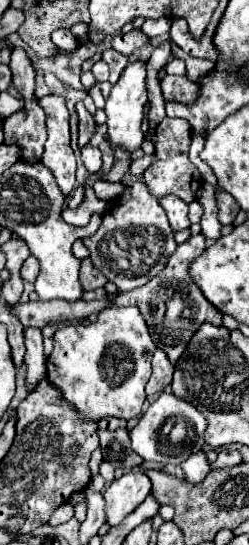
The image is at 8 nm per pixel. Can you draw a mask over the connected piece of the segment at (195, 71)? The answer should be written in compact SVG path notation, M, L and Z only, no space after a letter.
M173 46L173 54L185 60L186 75L190 80L195 80L205 76L205 74L209 74L209 72L212 72L215 67L215 63L213 61L207 59L196 60L188 54L185 54L179 46Z

